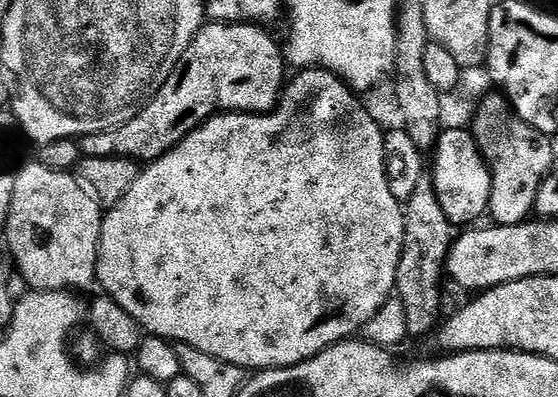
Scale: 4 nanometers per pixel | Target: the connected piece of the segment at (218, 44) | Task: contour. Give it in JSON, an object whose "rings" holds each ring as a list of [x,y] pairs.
{"rings":[[[209,21],[202,26],[201,30],[197,32],[197,36],[193,38],[193,44],[189,46],[189,50],[186,51],[183,63],[183,70],[180,72],[179,78],[176,80],[177,88],[173,88],[173,85],[166,85],[161,88],[155,98],[145,106],[143,111],[140,111],[134,119],[127,121],[127,125],[115,128],[114,131],[100,131],[99,133],[91,133],[90,135],[80,136],[79,142],[81,145],[82,156],[86,159],[131,159],[134,161],[156,161],[164,157],[168,151],[173,150],[174,147],[180,145],[191,132],[202,127],[208,119],[213,118],[218,113],[269,113],[274,110],[280,104],[283,94],[283,88],[287,83],[287,75],[285,79],[285,71],[287,72],[287,64],[283,54],[282,44],[276,43],[271,36],[268,35],[268,30],[262,29],[260,26],[251,23],[227,23],[224,21]]]}

